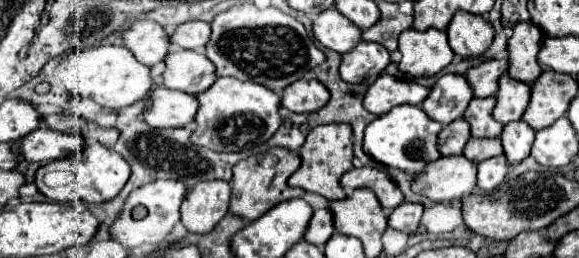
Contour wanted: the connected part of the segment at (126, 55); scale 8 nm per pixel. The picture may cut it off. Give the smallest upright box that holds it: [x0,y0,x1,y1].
[56,45,152,109]

